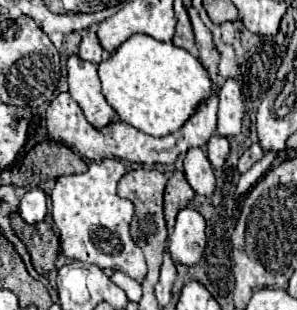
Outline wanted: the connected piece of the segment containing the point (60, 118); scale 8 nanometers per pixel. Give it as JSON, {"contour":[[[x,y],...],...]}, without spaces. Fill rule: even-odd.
{"contour":[[[216,86],[214,88],[214,96],[210,96],[210,100],[206,100],[206,104],[202,104],[202,108],[198,108],[198,112],[174,134],[164,136],[164,138],[154,138],[148,136],[140,130],[136,130],[134,126],[114,120],[110,128],[106,130],[96,130],[88,124],[88,120],[84,118],[80,106],[64,92],[58,94],[58,98],[48,106],[46,112],[46,126],[48,126],[48,136],[56,142],[66,144],[68,148],[72,148],[74,152],[78,152],[80,156],[86,156],[88,160],[104,160],[104,158],[120,158],[120,160],[128,160],[128,162],[136,162],[142,166],[154,166],[154,164],[162,164],[162,166],[170,166],[176,162],[176,158],[180,154],[186,154],[190,148],[198,148],[208,144],[208,140],[214,136],[216,132],[216,112],[218,112],[218,96],[216,96]]]}

